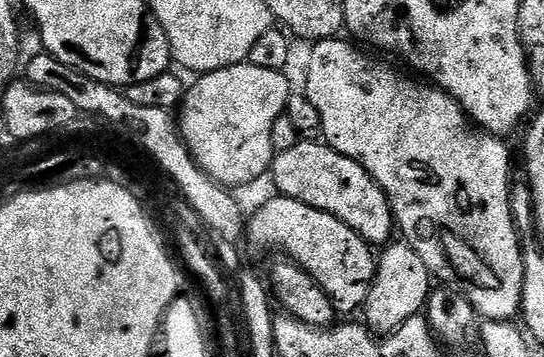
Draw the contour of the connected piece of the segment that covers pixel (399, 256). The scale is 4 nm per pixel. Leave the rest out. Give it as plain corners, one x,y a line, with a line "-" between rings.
392,241
382,253
378,255
375,279
367,297
365,322
376,335
386,336
426,307
433,293
433,275
425,260
421,260
421,256
406,241

